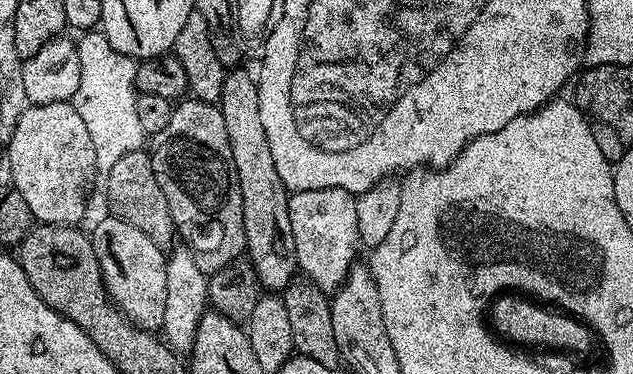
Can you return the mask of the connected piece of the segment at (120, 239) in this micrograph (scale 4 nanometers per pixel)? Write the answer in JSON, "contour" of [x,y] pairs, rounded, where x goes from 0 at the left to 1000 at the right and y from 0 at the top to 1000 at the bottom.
{"contour":[[[166,575],[142,612],[148,682],[158,706],[171,791],[186,824],[221,880],[251,882],[256,842],[262,842],[262,703],[261,668],[235,628],[218,618],[191,580]]]}

